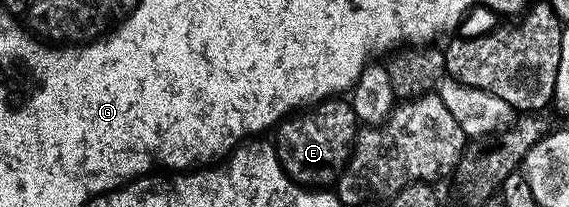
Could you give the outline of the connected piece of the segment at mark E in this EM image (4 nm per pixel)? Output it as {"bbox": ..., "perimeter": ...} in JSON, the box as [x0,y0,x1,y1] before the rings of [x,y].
{"bbox":[271,95,359,187],"perimeter":[[[334,95],[280,121],[275,126],[271,144],[277,151],[283,171],[294,183],[306,187],[329,187],[336,182],[349,162],[349,151],[357,138],[358,128],[359,122],[352,104]]]}

